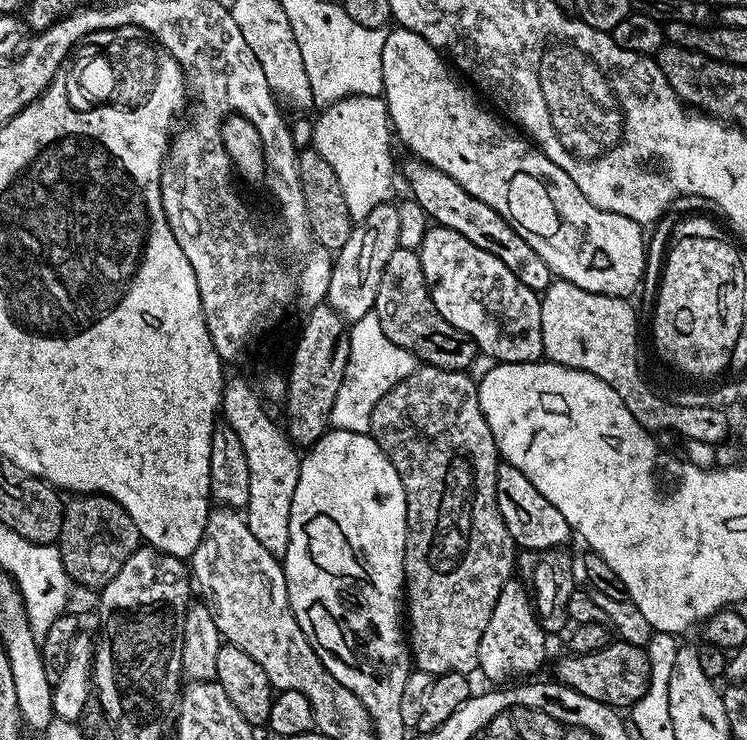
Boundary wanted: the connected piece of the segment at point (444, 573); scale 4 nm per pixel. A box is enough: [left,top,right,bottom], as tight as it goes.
[369,366,518,678]

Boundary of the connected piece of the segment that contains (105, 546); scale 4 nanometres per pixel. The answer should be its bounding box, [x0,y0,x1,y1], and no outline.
[58,493,141,591]

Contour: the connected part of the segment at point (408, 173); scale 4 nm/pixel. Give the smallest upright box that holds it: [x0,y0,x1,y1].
[404,158,554,294]

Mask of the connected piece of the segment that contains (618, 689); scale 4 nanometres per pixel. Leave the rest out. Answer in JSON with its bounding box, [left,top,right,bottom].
[555,642,650,710]

